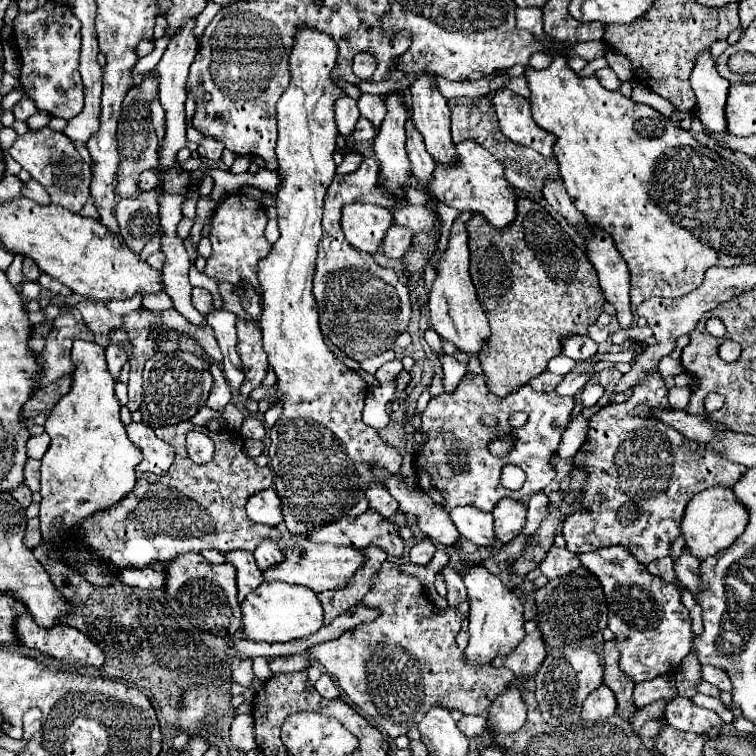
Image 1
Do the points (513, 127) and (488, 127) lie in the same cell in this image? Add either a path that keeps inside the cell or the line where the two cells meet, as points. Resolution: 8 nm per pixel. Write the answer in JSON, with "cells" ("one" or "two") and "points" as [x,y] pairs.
{"cells":"two","points":[[492,101],[501,133],[509,141],[538,151],[545,157],[551,158],[554,156]]}

